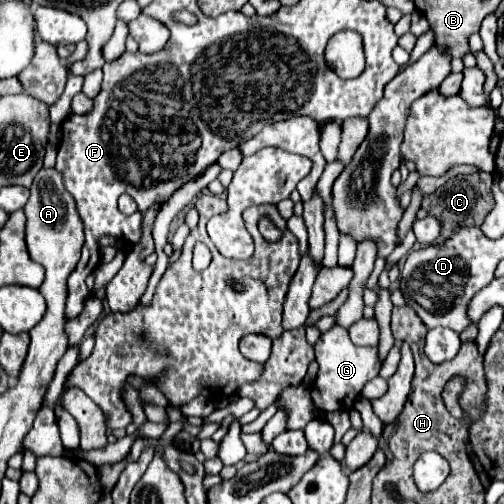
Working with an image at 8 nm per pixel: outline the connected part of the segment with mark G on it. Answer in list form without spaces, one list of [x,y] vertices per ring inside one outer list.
[[[332,326],[328,332],[324,332],[318,342],[314,344],[316,362],[318,362],[318,376],[312,388],[312,400],[318,410],[330,412],[330,410],[350,410],[360,396],[362,386],[376,378],[380,372],[380,360],[378,360],[378,348],[376,346],[356,346],[352,344],[348,330],[342,326]]]

